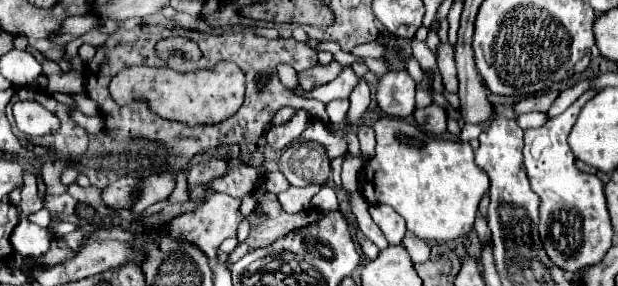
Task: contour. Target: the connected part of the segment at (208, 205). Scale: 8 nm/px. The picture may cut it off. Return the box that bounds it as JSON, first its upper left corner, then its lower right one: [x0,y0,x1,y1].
[168,192,244,260]

